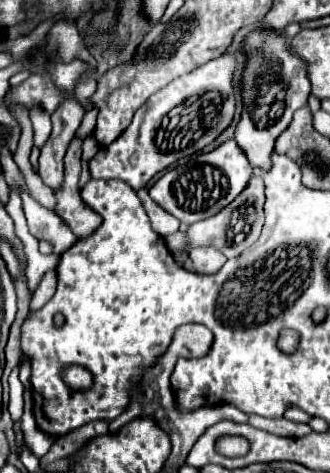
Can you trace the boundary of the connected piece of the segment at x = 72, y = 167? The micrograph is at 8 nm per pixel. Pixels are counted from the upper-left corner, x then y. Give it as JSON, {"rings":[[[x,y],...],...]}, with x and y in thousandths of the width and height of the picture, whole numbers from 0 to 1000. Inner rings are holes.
{"rings":[[[227,290],[209,304],[194,330],[191,387],[167,404],[167,421],[173,421],[167,446],[239,505],[276,497],[312,467],[297,450],[270,442],[245,425],[245,412],[239,412],[233,387],[239,387],[239,366],[245,366],[248,302],[245,294]]]}

